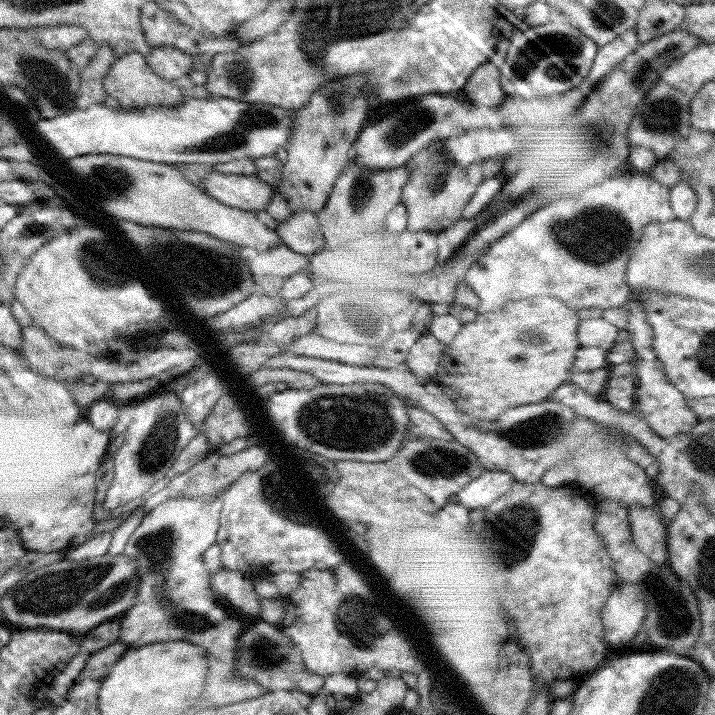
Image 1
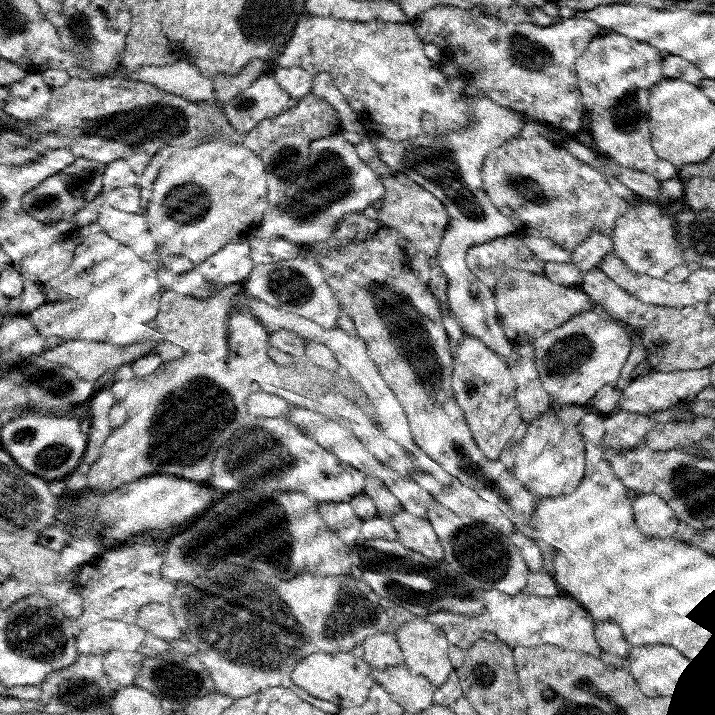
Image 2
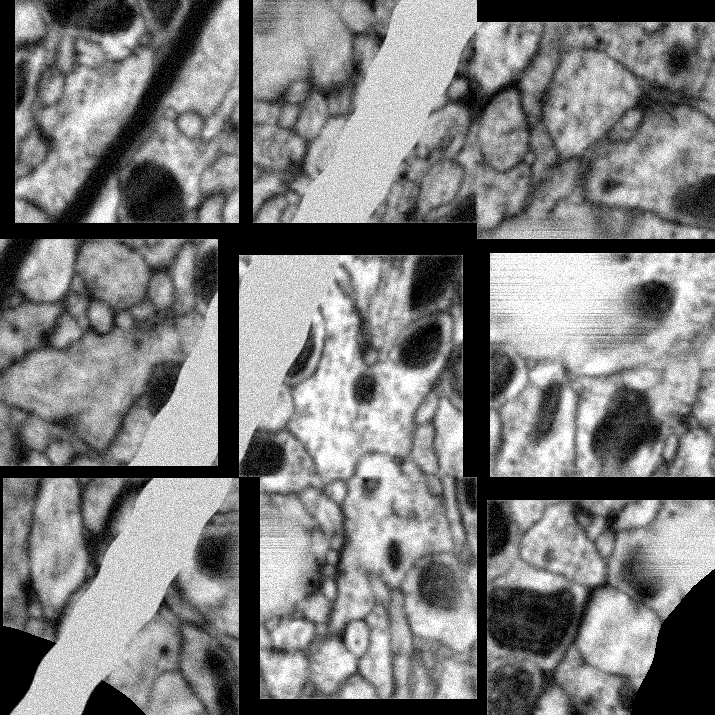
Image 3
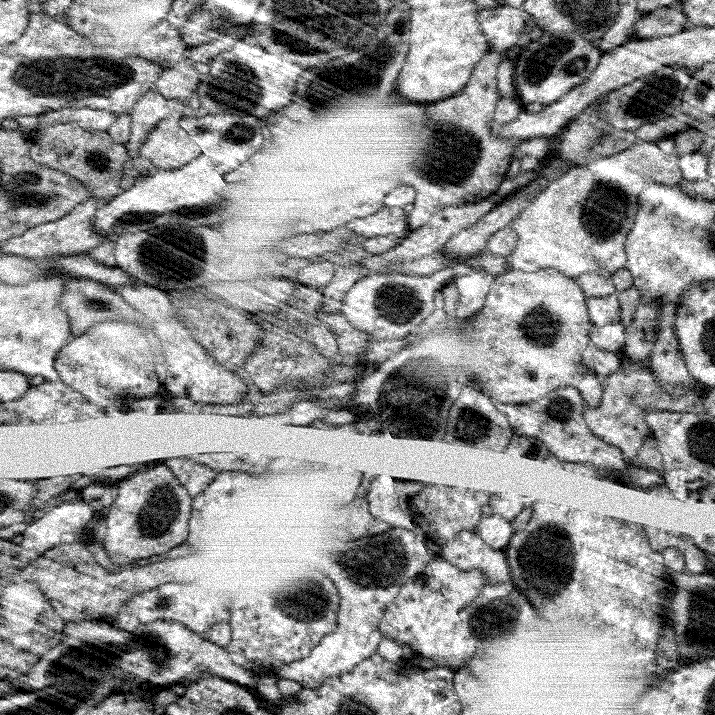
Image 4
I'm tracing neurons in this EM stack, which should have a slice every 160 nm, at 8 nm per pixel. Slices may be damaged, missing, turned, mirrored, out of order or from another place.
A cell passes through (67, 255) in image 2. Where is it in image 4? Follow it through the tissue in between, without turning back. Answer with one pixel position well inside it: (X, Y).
(674, 243)

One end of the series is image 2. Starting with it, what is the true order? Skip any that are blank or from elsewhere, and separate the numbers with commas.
2, 4, 1, 3

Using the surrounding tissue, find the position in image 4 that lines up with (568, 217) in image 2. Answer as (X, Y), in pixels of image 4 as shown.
(237, 606)

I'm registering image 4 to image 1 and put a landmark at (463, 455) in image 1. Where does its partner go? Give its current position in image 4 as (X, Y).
(495, 427)

